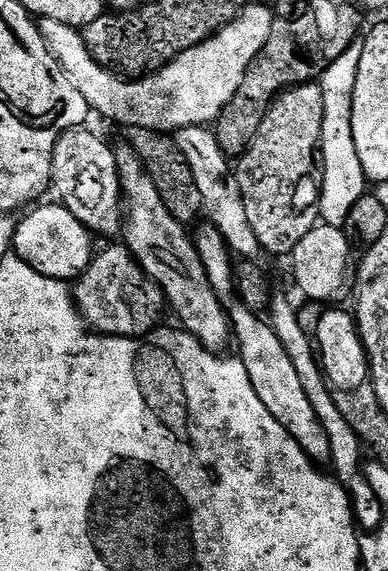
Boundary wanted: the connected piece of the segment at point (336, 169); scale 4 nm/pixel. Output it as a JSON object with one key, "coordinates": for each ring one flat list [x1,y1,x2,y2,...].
{"coordinates":[[356,41,329,65,321,76,325,97,325,117,321,125,321,158,323,161,323,192,319,198,319,217,326,226,346,228,353,205,361,201,369,184,353,145,353,89,357,85,357,65,361,65,362,42]]}

